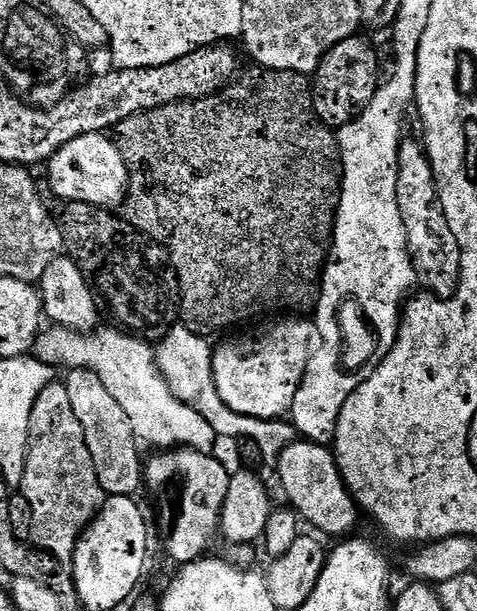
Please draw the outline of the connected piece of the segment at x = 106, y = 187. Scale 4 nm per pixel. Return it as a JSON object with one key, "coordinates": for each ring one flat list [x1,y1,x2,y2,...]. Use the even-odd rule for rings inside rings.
{"coordinates":[[88,132,67,142,53,153,48,168,50,186,64,202,84,204,90,202,114,202,122,194,124,166,118,152,110,146,110,138,103,138,97,132]]}

